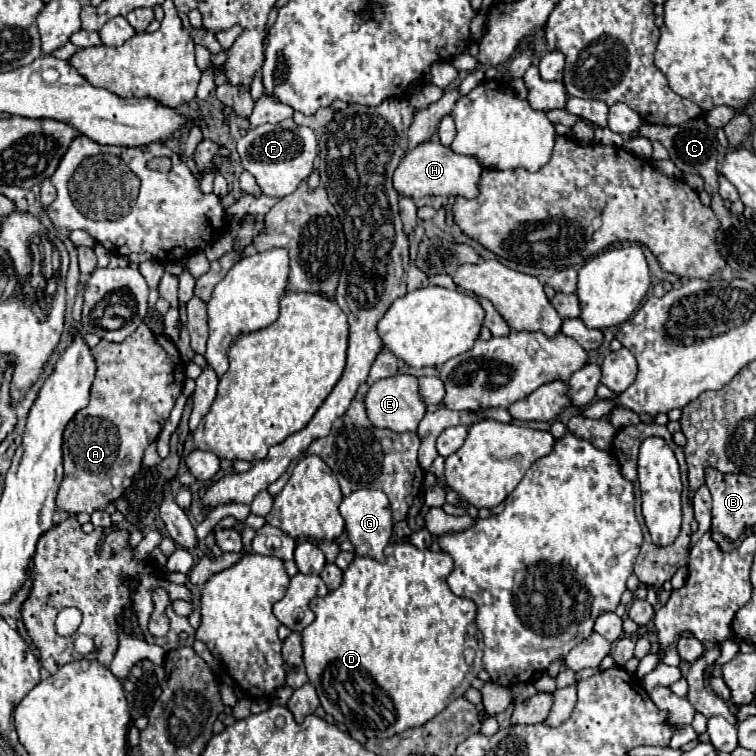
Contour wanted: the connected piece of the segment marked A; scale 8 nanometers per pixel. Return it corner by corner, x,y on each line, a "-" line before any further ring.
141,324
121,344
101,340
95,348
91,348
91,356
97,362
95,380
91,384
91,400
71,418
63,436
65,476
57,490
55,504
59,510
69,514
91,514
93,510
105,510
107,504
119,498
127,486
131,486
131,478
141,470
143,450
157,440
185,382
185,364
179,350
165,334
151,332
147,324

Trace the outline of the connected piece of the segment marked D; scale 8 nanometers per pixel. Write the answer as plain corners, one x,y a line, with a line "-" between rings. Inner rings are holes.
395,542
385,548
383,564
375,562
373,558
367,558
367,556
357,556
351,562
351,566
343,572
343,582
337,590
329,592
323,598
314,598
310,602
310,608
315,612
315,620
301,632
303,634
303,662
305,662
309,682
315,686
323,710
327,714
331,714
335,718
335,722
345,724
347,728
353,728
353,730
361,730
367,738
389,738
389,736
395,736
407,728
423,726
427,720
431,720
433,716
443,712
449,702
453,702
455,698
465,694
465,690
471,686
471,680
477,678
479,670
483,668
483,664
481,664
483,636
479,634
479,628
475,624
475,614
477,614
475,602
455,596
445,582
445,578
451,574
451,570
453,570
453,558
449,554
433,552
433,550
419,550
409,542
-
467,650
475,652
471,662
467,662
467,656
465,656

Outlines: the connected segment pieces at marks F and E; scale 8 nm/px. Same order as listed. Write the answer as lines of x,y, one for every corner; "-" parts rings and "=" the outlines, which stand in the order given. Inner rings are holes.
291,118
281,124
261,124
251,128
237,140
237,154
247,172
251,172
263,194
283,198
293,194
301,180
313,172
313,160
317,156
317,140
311,128
297,126
=
397,374
395,378
385,378
375,382
365,394
365,412
375,428
387,428
393,432
415,432
421,418
425,416
425,404
419,398
419,384
415,376

